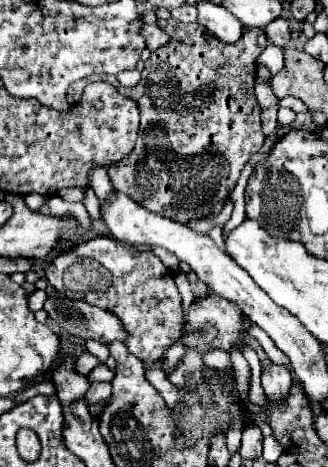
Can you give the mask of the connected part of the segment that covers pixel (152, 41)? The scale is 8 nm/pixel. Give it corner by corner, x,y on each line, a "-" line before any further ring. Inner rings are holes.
145,25
141,33
147,37
147,47
149,49
157,49
161,45
167,45
167,41
169,41
167,33
163,33
163,29
159,29
157,25

